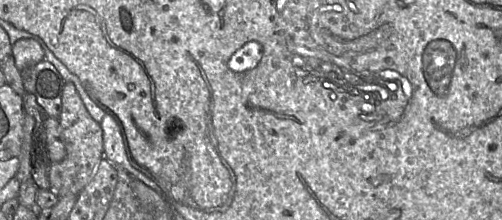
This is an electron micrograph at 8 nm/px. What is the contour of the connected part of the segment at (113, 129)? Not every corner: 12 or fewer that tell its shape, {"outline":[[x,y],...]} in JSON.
{"outline":[[105,114],[104,158],[156,192],[156,182],[130,164],[115,119]]}

